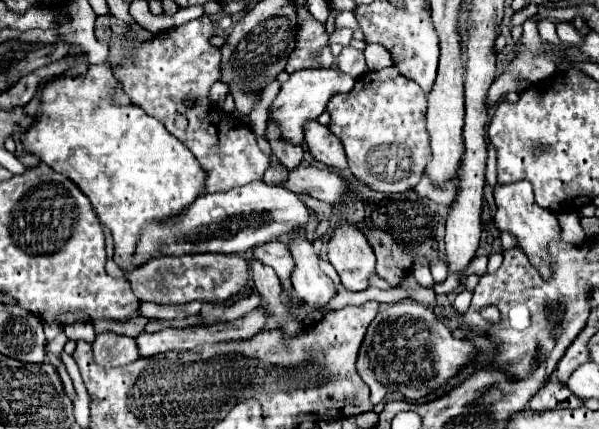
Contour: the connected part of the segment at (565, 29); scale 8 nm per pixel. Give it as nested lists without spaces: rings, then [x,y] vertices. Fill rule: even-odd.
[[[560,22],[556,24],[556,32],[558,37],[566,44],[579,45],[583,36],[578,33],[573,24]]]

